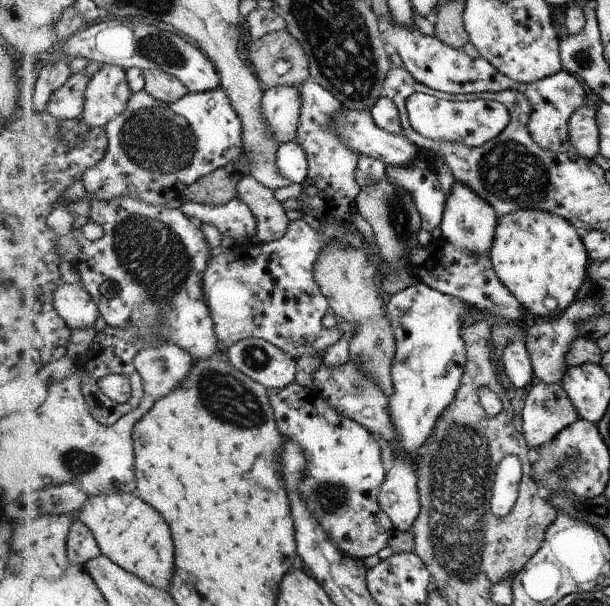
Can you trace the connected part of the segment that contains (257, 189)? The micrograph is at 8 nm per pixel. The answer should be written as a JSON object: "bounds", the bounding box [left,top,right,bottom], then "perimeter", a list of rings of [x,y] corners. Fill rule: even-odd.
{"bounds":[239,173,290,244],"perimeter":[[[252,173],[243,176],[239,184],[239,197],[254,209],[258,217],[258,239],[262,244],[281,239],[290,220],[281,202],[277,201],[270,187],[263,185]]]}

